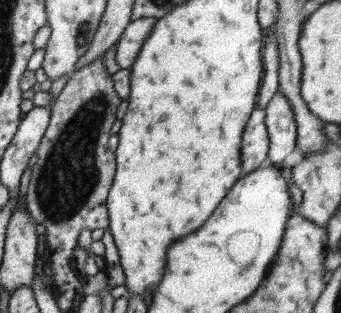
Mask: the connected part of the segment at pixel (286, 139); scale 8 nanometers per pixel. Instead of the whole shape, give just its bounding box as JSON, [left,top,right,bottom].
[264,88,298,167]

